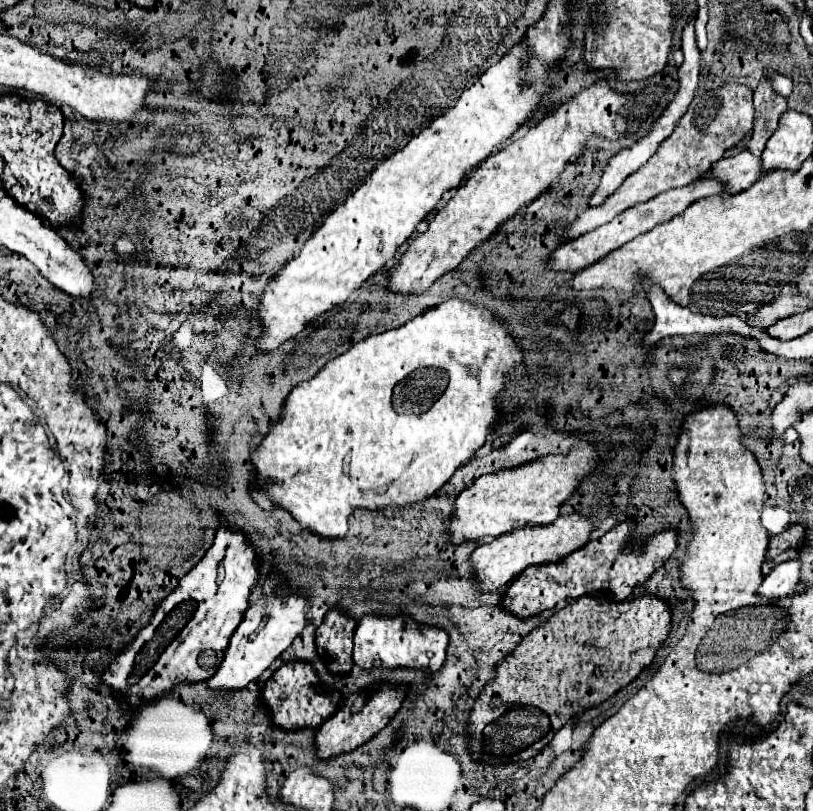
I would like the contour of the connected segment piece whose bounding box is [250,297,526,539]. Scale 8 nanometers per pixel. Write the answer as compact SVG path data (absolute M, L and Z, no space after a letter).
M452 297L444 303L440 303L438 307L428 309L426 313L414 317L412 321L408 321L406 325L402 325L398 329L370 335L370 337L354 343L346 353L328 361L318 371L316 377L296 385L290 391L290 395L284 401L280 419L270 427L270 431L266 433L262 443L250 453L250 463L254 467L252 489L254 489L254 495L258 497L256 503L266 511L270 511L270 507L280 507L280 509L288 511L298 521L298 525L302 529L308 529L310 533L324 537L324 539L344 537L346 529L348 529L348 517L356 509L366 509L366 511L380 511L386 507L402 509L402 507L420 503L420 501L436 495L438 489L454 475L454 471L460 465L464 465L466 461L470 461L472 453L478 451L486 443L488 435L492 433L492 429L500 417L496 401L494 401L496 395L504 389L504 383L510 383L514 379L522 379L524 375L526 375L526 367L524 367L522 351L516 347L516 343L508 335L508 325L498 321L496 317L492 317L492 313L488 309L484 309L482 305L474 305L464 299Z

